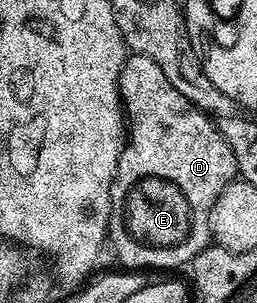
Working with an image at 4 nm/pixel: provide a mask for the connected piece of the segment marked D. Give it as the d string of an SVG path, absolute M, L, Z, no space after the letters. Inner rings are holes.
M127 55L118 75L118 93L128 121L128 135L116 172L120 172L122 184L142 174L160 174L184 188L194 210L194 230L184 242L184 266L189 265L194 256L211 243L210 211L216 198L220 198L222 191L238 176L236 154L232 154L232 146L228 146L221 127L201 108L188 102L188 98L164 78L164 70L160 70L152 58Z

